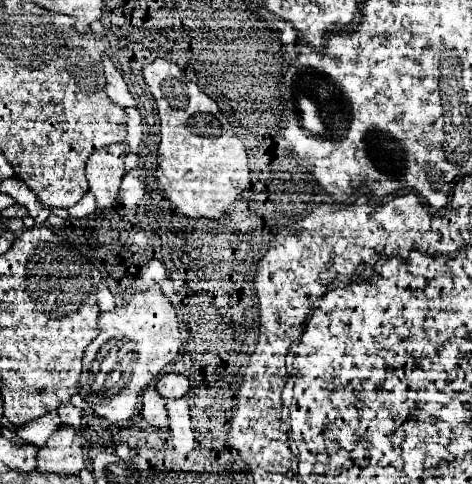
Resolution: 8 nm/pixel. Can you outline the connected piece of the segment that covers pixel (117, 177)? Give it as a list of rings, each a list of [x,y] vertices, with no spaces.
[[[111,144],[111,146],[97,150],[87,160],[89,192],[95,196],[99,208],[113,206],[113,202],[117,198],[117,190],[125,176],[123,156],[125,156],[125,146]]]

